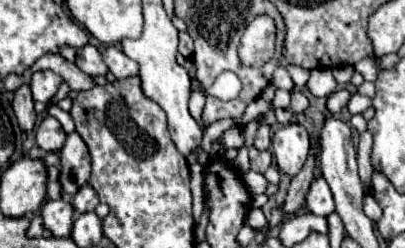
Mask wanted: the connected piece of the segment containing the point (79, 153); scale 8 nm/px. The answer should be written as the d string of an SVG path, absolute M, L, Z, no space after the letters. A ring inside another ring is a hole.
M74 131L68 135L62 151L62 191L66 195L76 195L76 191L90 179L90 153L84 139Z

